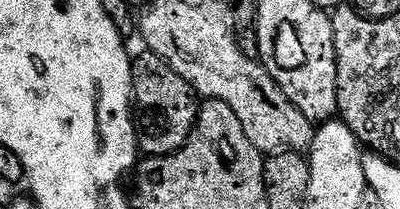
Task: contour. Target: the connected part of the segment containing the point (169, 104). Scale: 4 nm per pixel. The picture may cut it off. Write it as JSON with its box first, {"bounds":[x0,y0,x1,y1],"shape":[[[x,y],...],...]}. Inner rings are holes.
{"bounds":[131,51,197,157],"shape":[[[150,51],[142,52],[131,57],[135,143],[140,154],[161,157],[181,148],[191,134],[197,112],[197,94],[177,71],[173,71],[173,67],[169,67],[169,63],[165,63],[165,59]]]}

